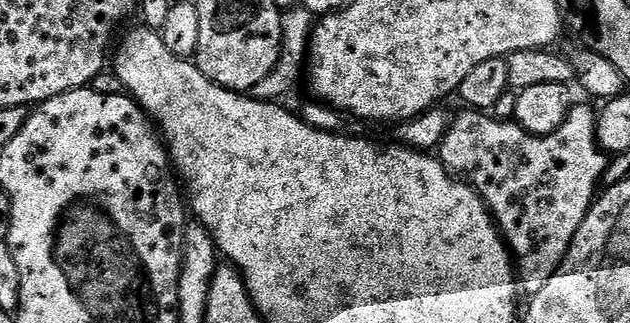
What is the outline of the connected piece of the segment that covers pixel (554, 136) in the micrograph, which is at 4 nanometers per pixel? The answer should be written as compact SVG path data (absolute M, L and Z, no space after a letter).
M573 105L564 123L549 134L532 134L515 120L499 122L492 118L496 116L483 110L464 108L461 111L457 118L455 115L449 121L448 130L438 147L438 157L449 174L467 182L480 193L512 252L519 289L531 296L538 293L542 284L546 284L546 280L550 280L550 276L554 276L556 269L564 263L570 244L601 189L604 169L610 158L596 142L597 111L588 106Z

